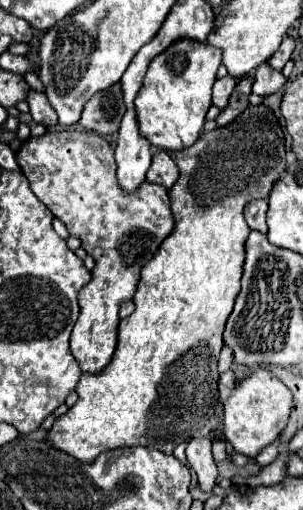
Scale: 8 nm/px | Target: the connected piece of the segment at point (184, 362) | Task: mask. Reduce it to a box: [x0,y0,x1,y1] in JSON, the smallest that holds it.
[46,105,286,463]

